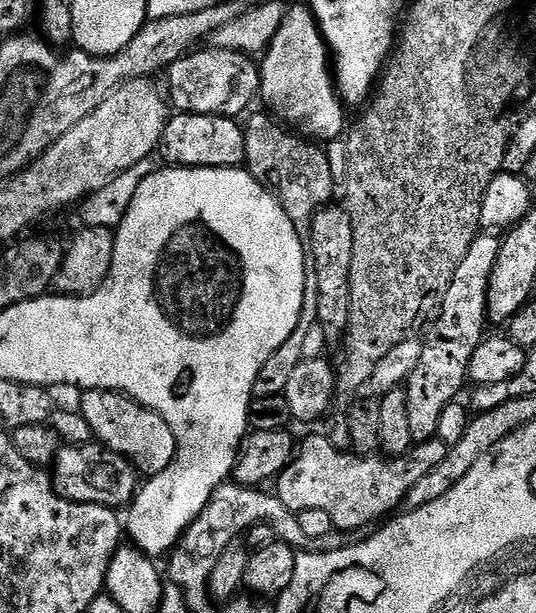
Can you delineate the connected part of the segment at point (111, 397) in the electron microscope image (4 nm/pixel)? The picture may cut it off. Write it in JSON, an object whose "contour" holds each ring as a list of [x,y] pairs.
{"contour":[[[88,388],[80,396],[83,397],[79,400],[79,412],[83,415],[84,422],[95,431],[94,439],[125,457],[136,472],[150,478],[176,463],[173,430],[169,430],[169,422],[165,422],[161,414],[124,396],[122,392]]]}

